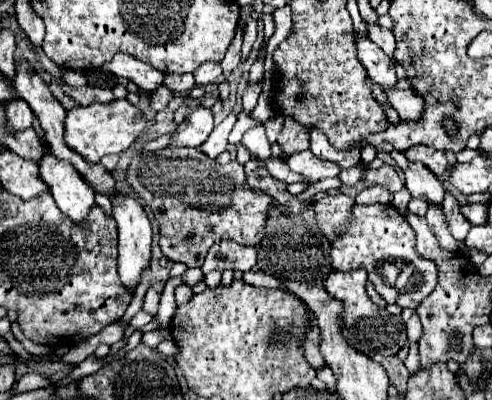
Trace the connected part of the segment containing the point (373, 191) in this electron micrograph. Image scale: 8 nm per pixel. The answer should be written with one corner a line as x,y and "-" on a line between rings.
368,186
368,188
358,192
356,202
358,204
372,204
372,202
382,202
382,204
386,202
388,204
390,202
390,194
382,186

